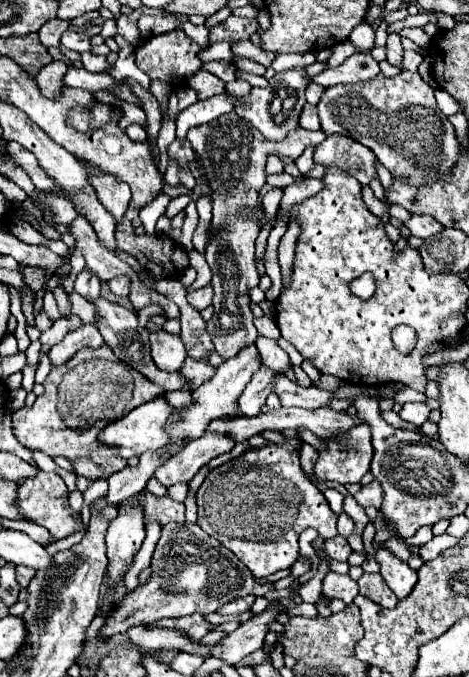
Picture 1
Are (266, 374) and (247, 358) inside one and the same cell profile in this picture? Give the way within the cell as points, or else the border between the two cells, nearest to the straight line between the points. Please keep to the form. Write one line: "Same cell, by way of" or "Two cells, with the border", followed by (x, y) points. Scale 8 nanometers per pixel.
Two cells, with the border (240, 415), (239, 410), (237, 410), (237, 400), (244, 392), (254, 373), (257, 373), (263, 366)

